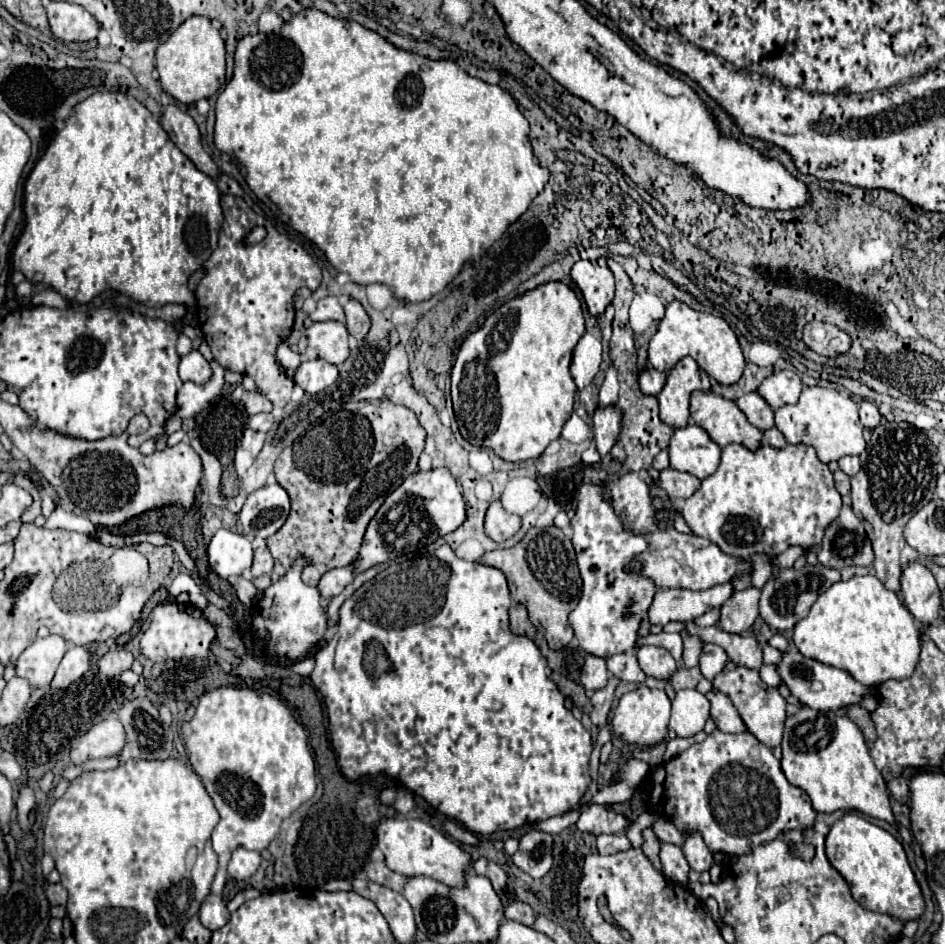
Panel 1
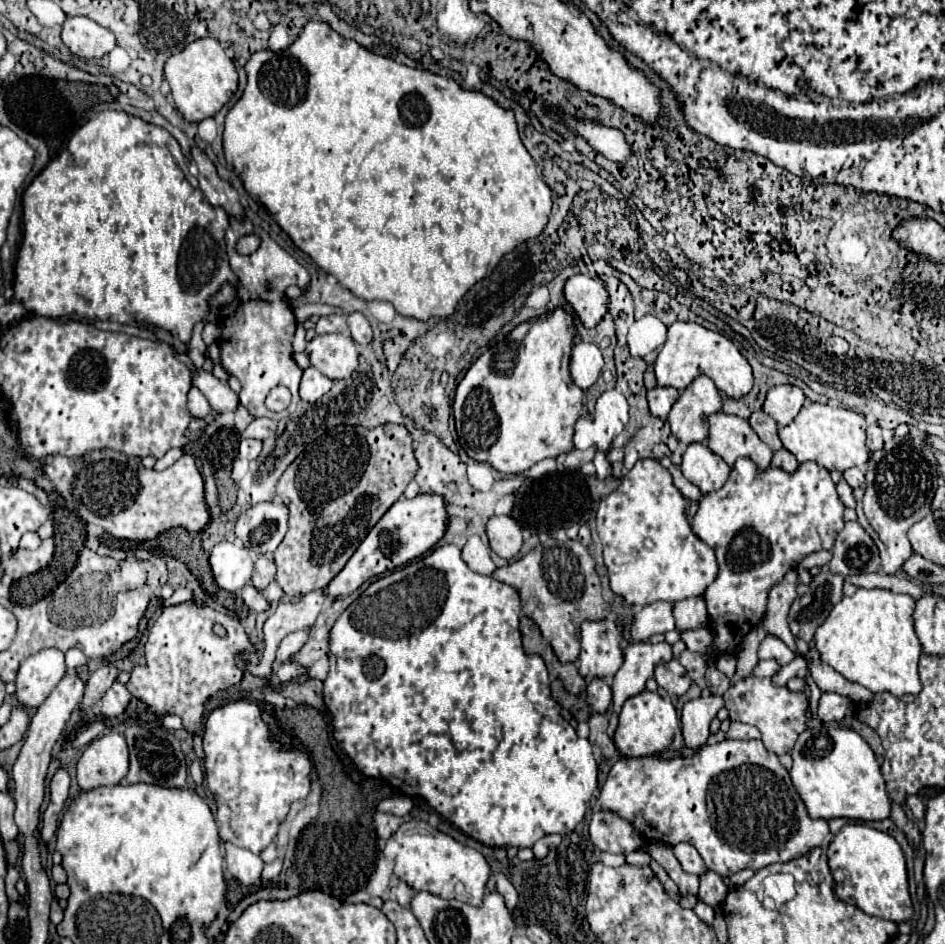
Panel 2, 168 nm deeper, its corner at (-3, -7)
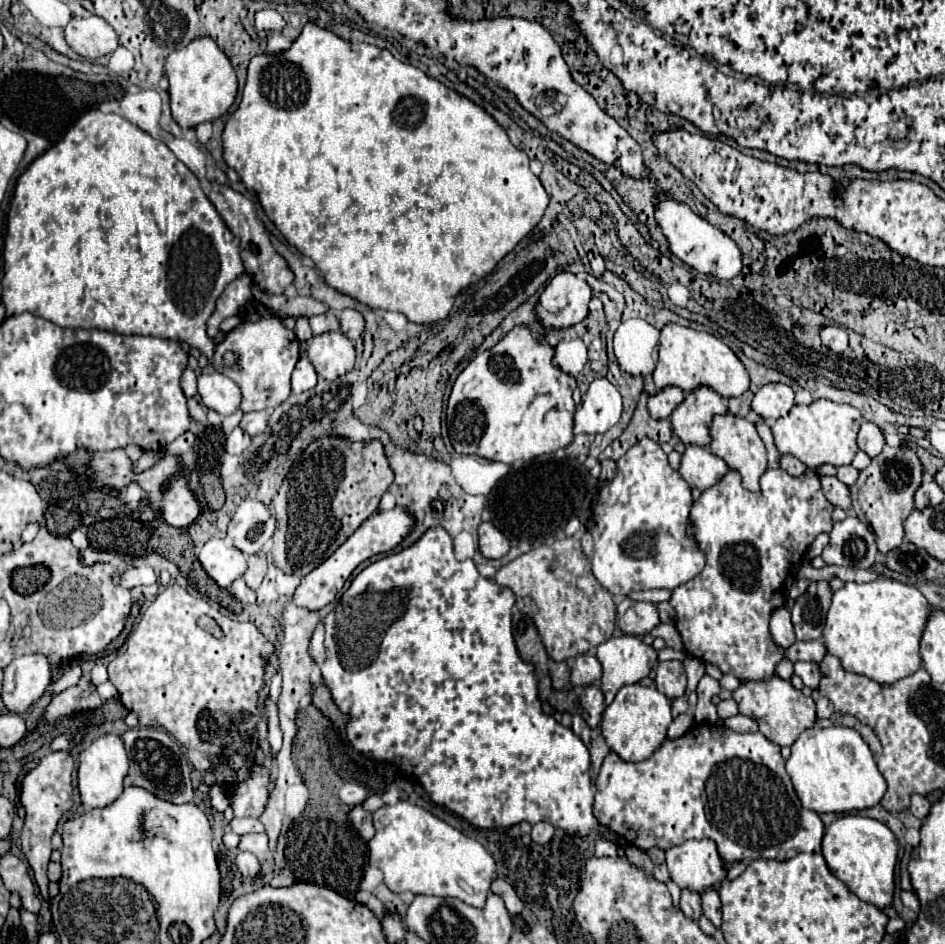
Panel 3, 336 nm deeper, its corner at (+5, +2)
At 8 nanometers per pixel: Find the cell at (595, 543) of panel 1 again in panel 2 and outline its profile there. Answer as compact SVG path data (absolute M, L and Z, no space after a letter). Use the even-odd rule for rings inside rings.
M609 619L605 621L585 621L581 625L581 655L579 655L579 673L585 681L591 679L607 679L617 673L617 669L623 663L623 651L621 651L621 627Z

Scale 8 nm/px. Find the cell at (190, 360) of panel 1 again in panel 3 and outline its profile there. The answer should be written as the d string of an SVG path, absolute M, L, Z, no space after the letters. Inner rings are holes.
M203 372L199 376L197 384L199 384L201 402L207 408L219 412L221 416L229 416L239 408L241 390L227 376L223 376L219 372L209 372L209 374Z

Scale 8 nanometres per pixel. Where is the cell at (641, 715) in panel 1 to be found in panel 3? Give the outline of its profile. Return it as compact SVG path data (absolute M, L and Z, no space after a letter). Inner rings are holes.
M631 684L623 686L611 706L603 712L601 732L607 746L617 752L623 760L639 762L649 758L667 736L667 726L671 724L671 702L653 686Z

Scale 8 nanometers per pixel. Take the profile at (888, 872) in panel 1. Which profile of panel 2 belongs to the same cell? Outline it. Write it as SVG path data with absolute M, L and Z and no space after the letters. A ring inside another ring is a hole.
M846 823L832 838L827 855L829 867L835 873L835 893L839 899L857 905L867 915L895 923L911 919L913 905L907 889L905 857L901 845L891 835L871 829L864 823Z

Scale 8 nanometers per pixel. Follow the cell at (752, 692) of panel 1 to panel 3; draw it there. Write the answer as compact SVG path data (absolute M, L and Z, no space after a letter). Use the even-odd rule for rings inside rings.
M777 674L765 680L743 682L737 690L733 690L733 700L739 704L739 714L753 718L759 726L759 732L777 746L791 746L805 728L811 728L815 724L813 698L805 696L789 680L783 680Z

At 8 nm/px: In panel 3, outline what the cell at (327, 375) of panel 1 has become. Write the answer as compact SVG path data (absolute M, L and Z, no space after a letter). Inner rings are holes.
M301 356L295 370L293 370L293 376L291 376L291 390L295 394L301 394L305 390L311 390L315 384L317 384L315 368L311 366L307 356Z

